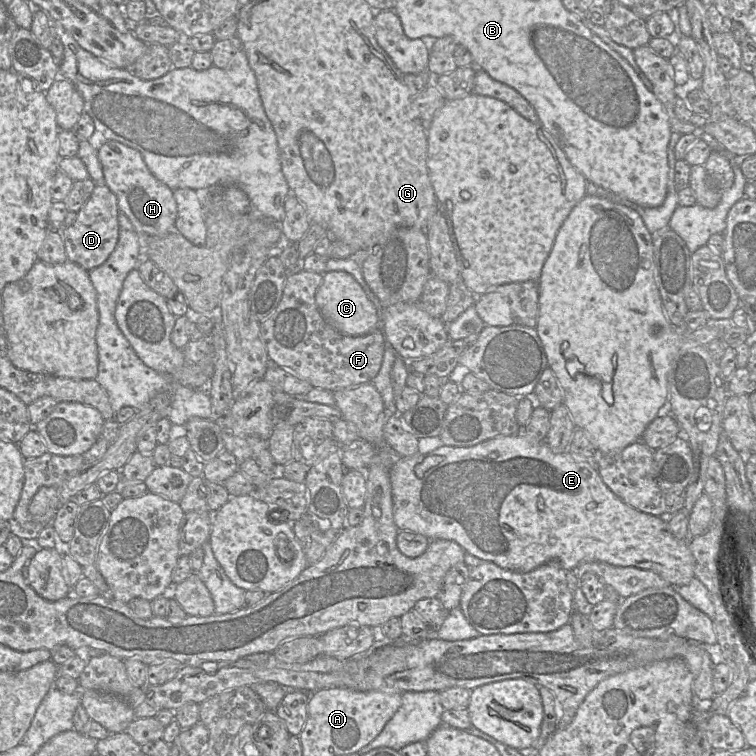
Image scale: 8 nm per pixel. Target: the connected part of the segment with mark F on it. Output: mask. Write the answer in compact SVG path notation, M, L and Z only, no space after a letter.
M304 269L287 276L278 306L260 323L260 336L270 363L291 370L313 387L331 392L369 383L382 364L386 341L384 333L378 327L365 335L349 336L328 324L315 300L322 280L323 274Z

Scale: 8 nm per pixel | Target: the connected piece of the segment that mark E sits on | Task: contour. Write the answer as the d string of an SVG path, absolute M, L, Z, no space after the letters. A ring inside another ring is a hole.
M522 431L515 436L497 437L470 447L443 445L429 453L418 452L412 456L397 457L389 471L394 506L394 521L399 531L409 530L425 535L429 539L454 541L466 553L514 572L528 573L550 562L558 563L566 571L574 571L583 562L597 561L618 567L637 567L653 571L666 580L671 587L688 584L695 577L694 559L688 546L689 540L679 540L675 537L667 526L666 517L641 512L621 500L606 486L598 470L590 465L588 459L592 459L592 457L573 455L568 451L555 453L545 441L531 440ZM427 456L439 456L441 457L441 461L426 471L422 477L418 477L415 468Z

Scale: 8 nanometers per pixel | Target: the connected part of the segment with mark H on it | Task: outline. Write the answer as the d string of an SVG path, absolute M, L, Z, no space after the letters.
M107 140L103 144L103 146L101 146L100 149L98 150L98 158L99 158L99 161L100 161L100 164L102 167L102 171L104 174L105 184L116 195L120 212L127 216L127 218L131 222L133 228L135 229L137 235L139 236L142 243L144 244L144 256L145 256L145 243L148 243L154 239L163 237L166 234L168 234L169 232L171 232L172 230L174 230L175 222L176 222L176 218L177 218L177 205L176 205L174 195L173 195L173 191L168 186L166 186L164 183L162 183L161 181L159 181L158 179L155 178L155 176L150 172L147 165L145 164L145 162L142 158L142 155L137 150L135 150L129 146L126 146L120 142L117 142L114 140Z

